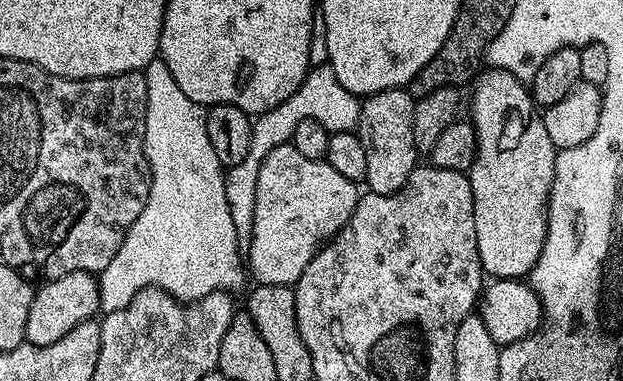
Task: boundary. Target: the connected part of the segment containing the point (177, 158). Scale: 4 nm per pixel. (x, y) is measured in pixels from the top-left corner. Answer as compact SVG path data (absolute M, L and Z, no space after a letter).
M161 57L153 58L147 64L144 73L146 75L146 83L148 84L146 140L149 153L152 155L150 158L150 191L148 192L148 200L144 204L140 216L136 216L136 224L132 224L132 228L128 232L124 244L120 244L120 252L116 252L116 256L112 256L108 268L104 268L102 273L97 275L98 305L106 314L123 310L136 296L136 292L140 292L146 286L154 286L157 290L168 292L172 297L178 299L179 302L198 302L204 296L208 296L217 290L234 292L234 289L242 282L242 270L244 274L244 255L238 251L236 224L232 224L232 212L228 204L228 196L226 195L226 175L224 173L224 167L220 164L220 156L216 156L216 151L212 149L212 140L208 140L208 128L206 127L207 111L203 107L197 106L192 100L188 100L188 96L184 96L184 92L180 92L180 84L176 84L176 80L172 80L172 72L168 72L168 64L164 64Z

